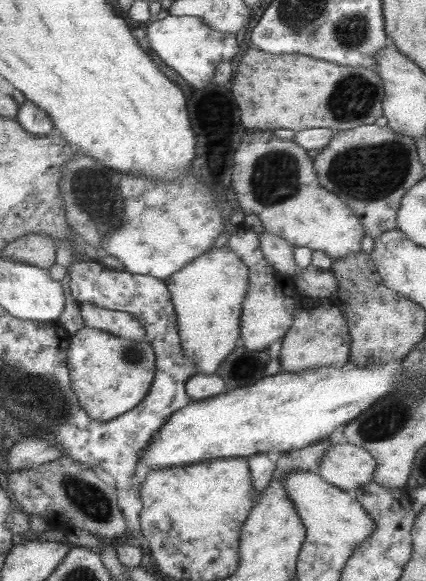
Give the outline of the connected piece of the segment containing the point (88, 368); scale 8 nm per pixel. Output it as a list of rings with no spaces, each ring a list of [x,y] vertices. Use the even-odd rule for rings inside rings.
[[[87,325],[72,335],[68,365],[80,404],[97,421],[111,421],[135,409],[149,395],[157,373],[156,351],[151,342],[117,337]]]

